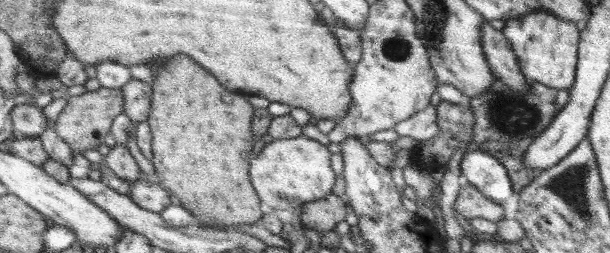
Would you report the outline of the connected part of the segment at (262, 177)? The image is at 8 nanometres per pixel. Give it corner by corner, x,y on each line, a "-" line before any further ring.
304,134
293,139
275,140
265,145
257,159
251,161
250,180
258,196
262,197
263,203
270,210
302,207
305,201
310,203
322,200
331,194
335,185
331,155
327,146
305,137

